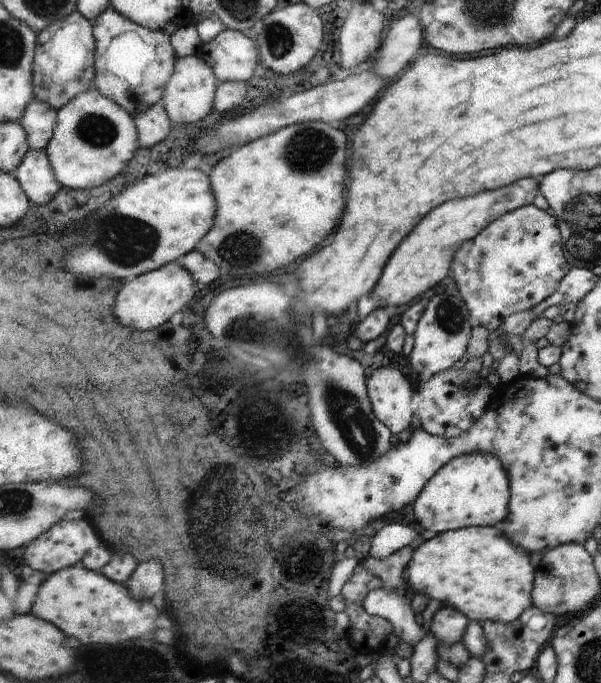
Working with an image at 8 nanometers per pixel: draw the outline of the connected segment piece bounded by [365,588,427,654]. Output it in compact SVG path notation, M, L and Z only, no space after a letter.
M381 588L369 592L365 598L365 608L371 616L387 618L395 626L395 638L399 638L399 648L403 654L411 652L411 648L427 634L419 628L415 620L415 612L407 594L399 594L397 588Z

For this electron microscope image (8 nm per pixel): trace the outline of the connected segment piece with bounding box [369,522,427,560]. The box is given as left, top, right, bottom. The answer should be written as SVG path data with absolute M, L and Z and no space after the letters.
M391 522L387 526L383 526L371 542L371 550L369 556L375 556L379 560L385 560L389 556L393 556L395 552L403 550L405 546L409 546L411 542L423 544L427 540L419 540L423 532L417 532L415 528L411 528L409 524L401 524L401 522Z

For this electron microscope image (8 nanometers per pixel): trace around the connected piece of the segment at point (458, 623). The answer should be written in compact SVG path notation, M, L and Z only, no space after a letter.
M435 606L435 618L431 624L431 634L437 636L439 642L445 644L457 644L465 638L467 628L471 624L469 616L465 616L459 608L453 606Z

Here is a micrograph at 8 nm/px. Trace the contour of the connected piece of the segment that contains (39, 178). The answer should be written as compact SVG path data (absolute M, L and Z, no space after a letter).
M29 150L23 164L15 170L15 176L23 184L33 204L47 204L63 186L53 168L51 156L45 150Z

